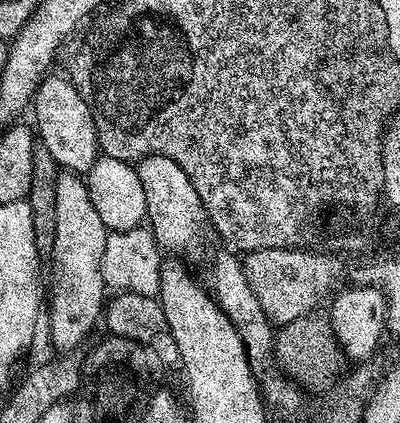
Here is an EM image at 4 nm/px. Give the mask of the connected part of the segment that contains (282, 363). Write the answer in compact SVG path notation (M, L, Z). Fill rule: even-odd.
M320 310L284 324L276 333L272 353L275 364L292 383L310 394L328 390L344 375L344 357L331 328L329 315Z

